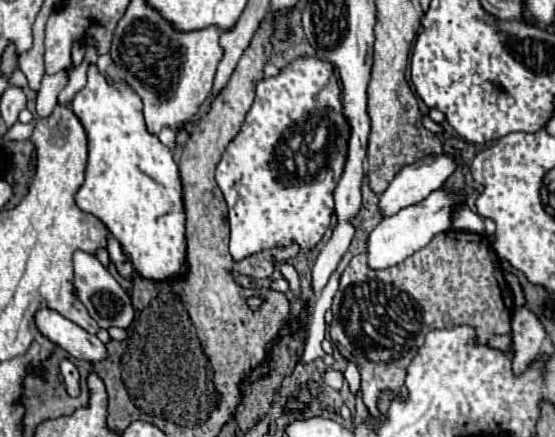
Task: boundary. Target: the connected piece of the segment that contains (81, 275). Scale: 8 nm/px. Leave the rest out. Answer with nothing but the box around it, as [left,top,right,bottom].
[74,252,134,328]

